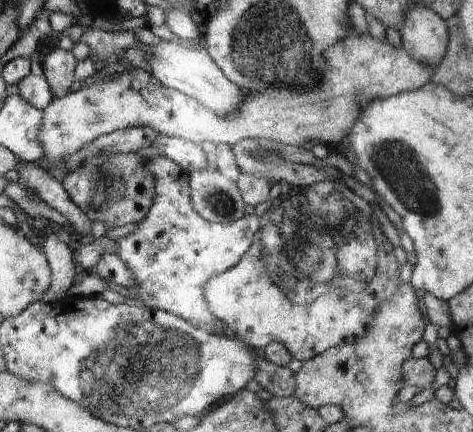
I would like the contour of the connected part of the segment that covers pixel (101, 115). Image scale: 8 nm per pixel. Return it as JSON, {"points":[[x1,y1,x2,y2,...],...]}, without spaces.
{"points":[[355,31,349,33,343,41,331,45,323,53,327,69,323,71,323,79,311,87,315,91,303,91,303,93,293,93,293,91,263,91,263,93,243,93,241,103,237,111,229,115,217,115,213,109,197,103,195,99,187,97,184,93,173,88,165,87,159,83,152,73,142,68,126,68,121,73,116,73,114,79,103,81,92,80,89,85,83,86,76,92,71,92,67,97,52,96,51,103,43,110,43,125,37,135,39,143,43,145,45,151,44,159,49,159,51,163,59,165,59,161,67,159,69,155,77,153,89,142,99,136,107,135,112,131,122,130,128,127,151,127,157,133,180,137,193,143,201,144,203,141,211,141,216,146,221,144,233,145,247,138,259,138,264,141,279,142,285,145,304,147,310,143,334,144,336,147,342,143,343,139,349,135,356,115,372,99,383,99,385,97,397,95,407,91,415,91,422,85,431,81,437,63,435,65,425,65,400,47,391,45,386,39,375,39,369,33,359,34]]}

